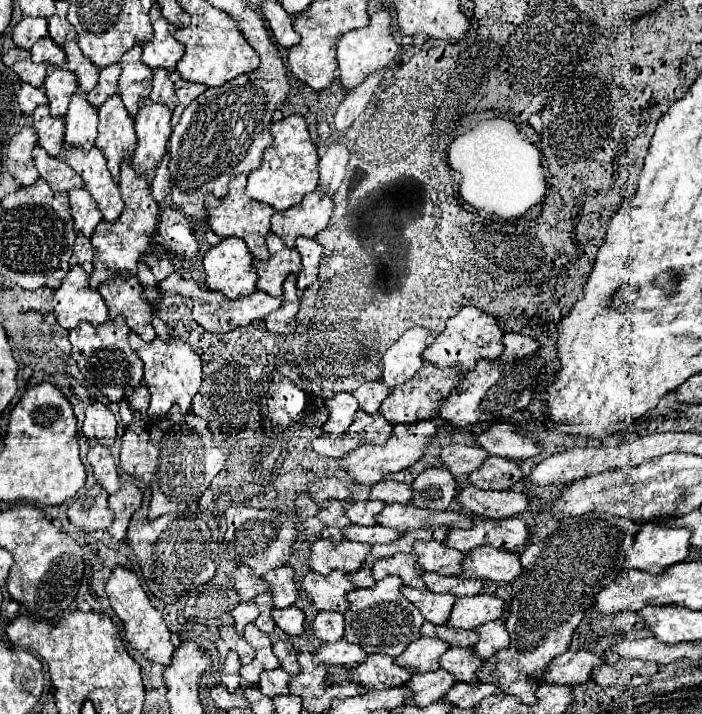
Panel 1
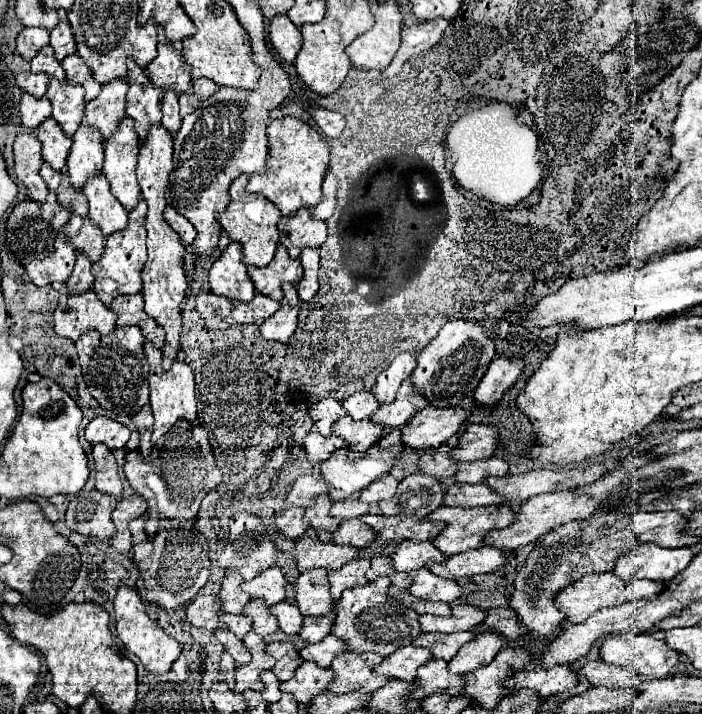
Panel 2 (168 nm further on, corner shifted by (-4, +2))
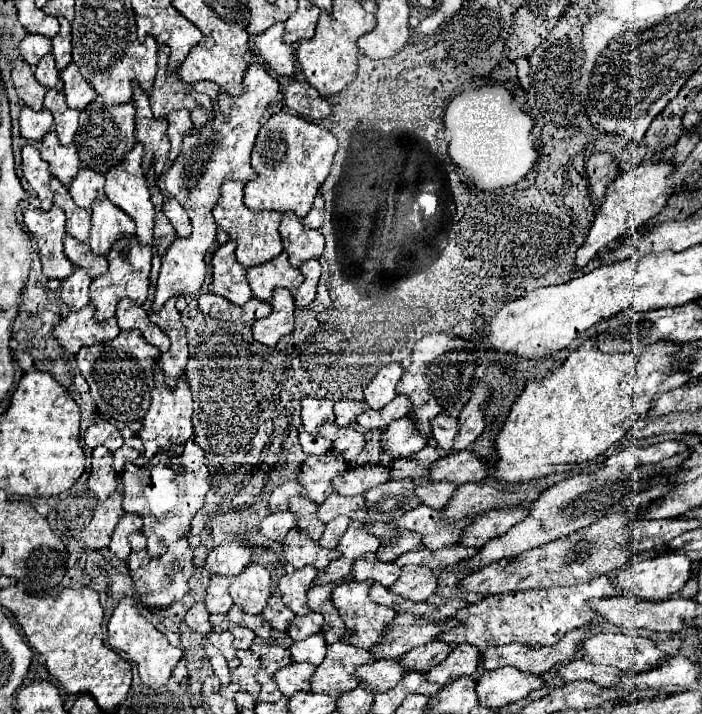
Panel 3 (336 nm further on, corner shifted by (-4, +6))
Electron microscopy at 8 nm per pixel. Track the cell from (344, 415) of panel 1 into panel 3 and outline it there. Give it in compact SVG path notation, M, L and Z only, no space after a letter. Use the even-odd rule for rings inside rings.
M303 398L301 400L301 424L309 434L317 434L317 428L323 422L334 422L333 402L331 400L317 400L317 398Z

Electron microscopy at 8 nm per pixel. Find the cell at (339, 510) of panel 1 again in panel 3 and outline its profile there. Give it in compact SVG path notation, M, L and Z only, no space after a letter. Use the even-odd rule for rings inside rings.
M295 496L289 500L289 512L297 516L297 528L301 528L311 540L319 540L325 524L317 518L317 504L311 504L311 500Z

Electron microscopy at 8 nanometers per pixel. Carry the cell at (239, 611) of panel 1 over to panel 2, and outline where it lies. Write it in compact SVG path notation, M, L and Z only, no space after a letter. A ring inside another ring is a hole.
M221 614L219 620L227 624L227 628L241 640L249 630L251 630L251 618L245 614Z

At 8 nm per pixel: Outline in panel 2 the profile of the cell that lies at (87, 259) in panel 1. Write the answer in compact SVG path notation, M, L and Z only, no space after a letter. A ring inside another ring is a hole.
M79 252L79 258L77 258L77 264L75 264L75 270L73 274L69 276L67 280L69 284L69 290L71 294L81 294L85 290L89 290L93 286L93 274L91 274L91 260L85 252Z

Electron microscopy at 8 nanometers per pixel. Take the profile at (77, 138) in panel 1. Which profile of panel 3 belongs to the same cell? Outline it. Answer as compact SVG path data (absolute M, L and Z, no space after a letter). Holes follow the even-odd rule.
M81 168L79 170L79 176L73 180L69 192L71 192L71 198L75 200L75 204L83 210L91 210L91 206L99 200L105 198L103 194L103 184L105 184L105 178L89 168Z

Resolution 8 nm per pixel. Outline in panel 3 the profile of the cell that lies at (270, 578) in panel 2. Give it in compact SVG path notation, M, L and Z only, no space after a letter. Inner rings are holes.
M249 564L231 584L233 602L247 614L261 614L271 596L271 576L259 564Z

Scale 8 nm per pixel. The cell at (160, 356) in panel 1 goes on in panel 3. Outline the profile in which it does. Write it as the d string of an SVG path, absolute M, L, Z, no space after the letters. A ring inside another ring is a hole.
M155 368L155 390L153 390L153 402L143 416L143 428L139 430L139 438L143 442L143 454L147 460L151 460L159 450L167 450L171 446L185 444L193 436L191 428L191 412L193 412L193 400L191 400L191 388L185 380L179 380L177 388L171 390L165 386L165 378L159 368Z

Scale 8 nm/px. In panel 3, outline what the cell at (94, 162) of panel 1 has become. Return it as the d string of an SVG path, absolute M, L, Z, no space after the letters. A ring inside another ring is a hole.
M109 200L95 204L91 212L91 252L95 256L107 256L115 242L123 236L135 236L133 220L125 212L119 212L119 208L115 208Z

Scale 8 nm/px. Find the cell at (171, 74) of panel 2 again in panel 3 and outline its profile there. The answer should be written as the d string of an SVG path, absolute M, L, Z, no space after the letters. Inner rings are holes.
M161 46L157 60L157 78L151 92L151 110L155 118L167 118L173 110L195 110L205 108L211 112L211 100L197 94L193 86L179 80L177 74L167 74L167 48Z

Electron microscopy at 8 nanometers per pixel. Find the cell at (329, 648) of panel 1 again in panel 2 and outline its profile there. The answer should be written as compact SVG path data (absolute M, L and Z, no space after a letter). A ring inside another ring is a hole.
M331 634L325 640L321 640L319 644L307 644L299 654L301 654L301 660L309 660L309 662L315 662L319 667L328 668L333 662L333 658L341 652L349 652L347 644L341 638Z

